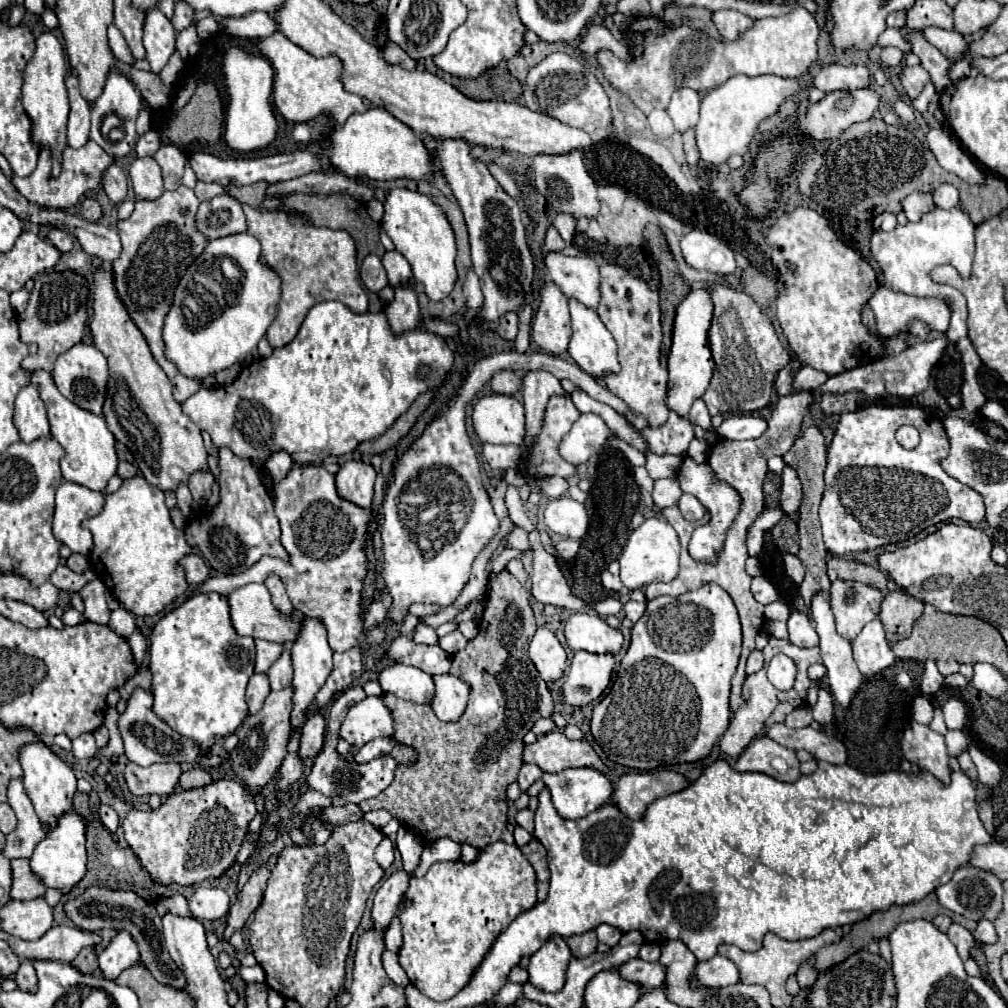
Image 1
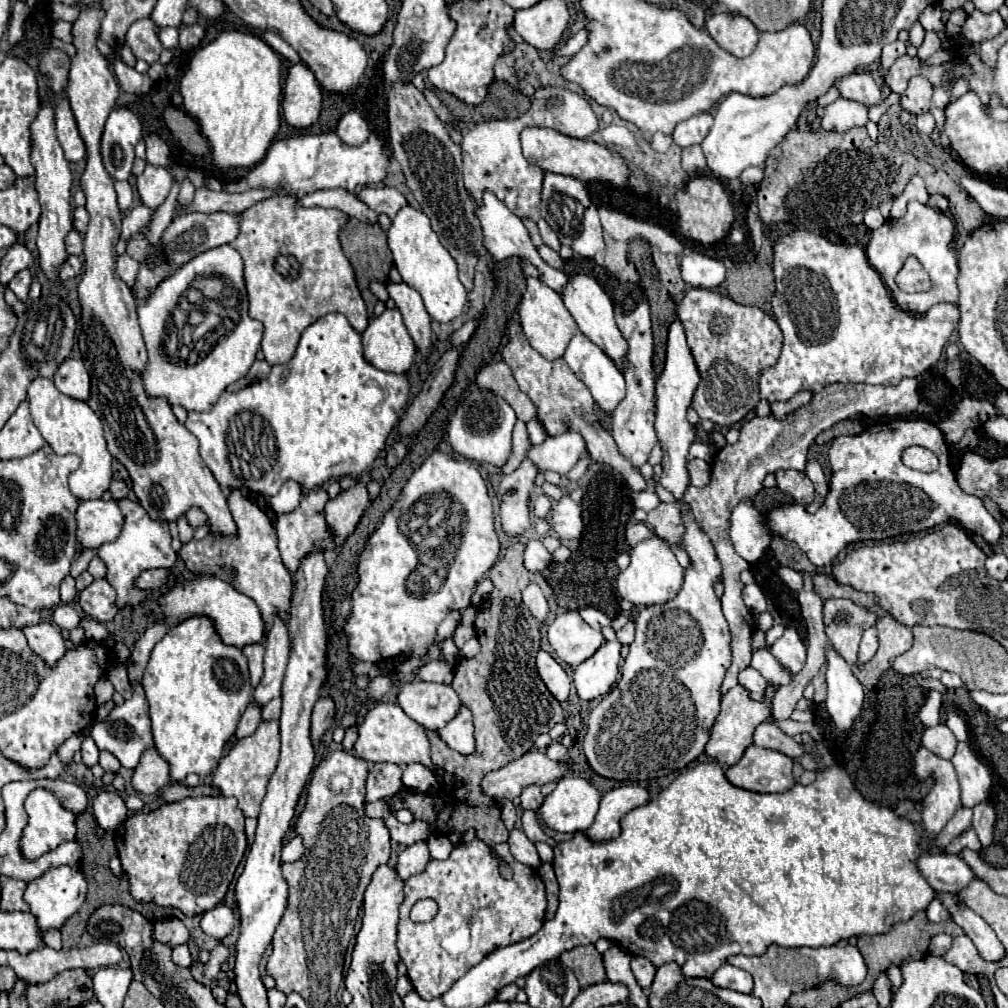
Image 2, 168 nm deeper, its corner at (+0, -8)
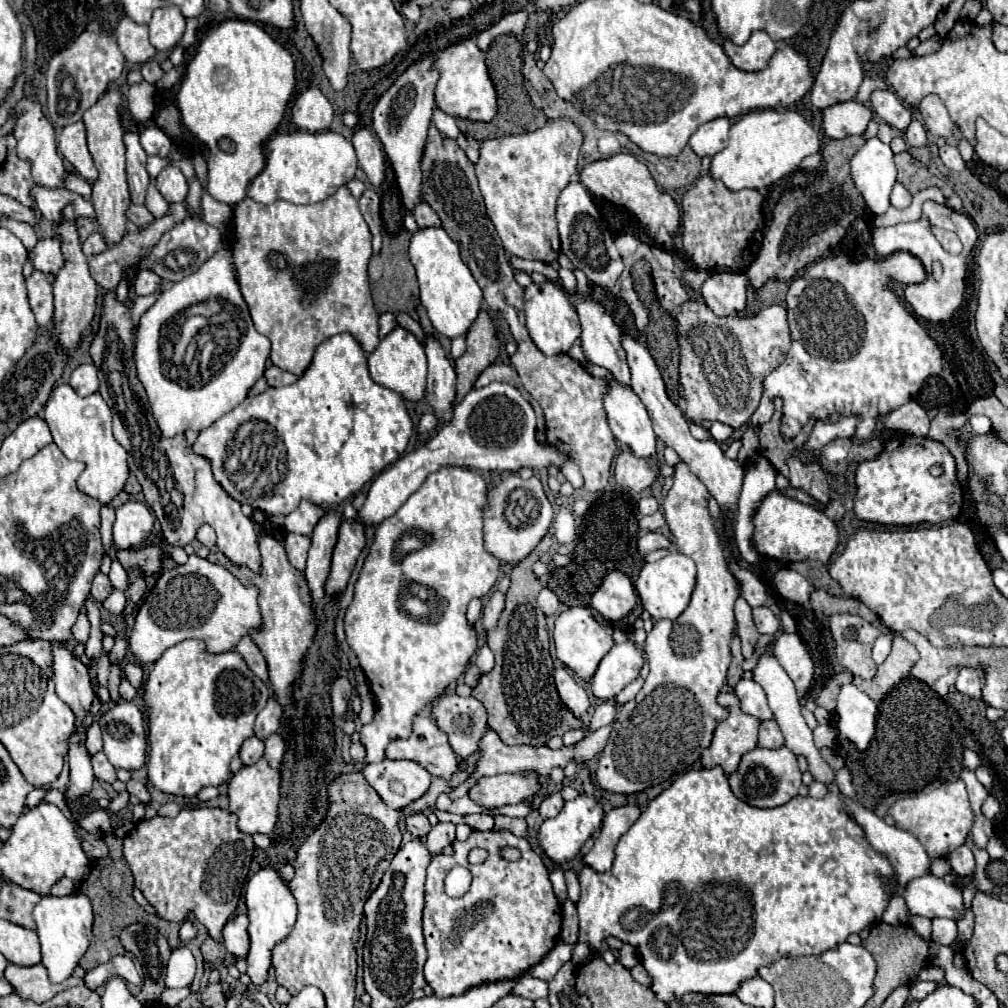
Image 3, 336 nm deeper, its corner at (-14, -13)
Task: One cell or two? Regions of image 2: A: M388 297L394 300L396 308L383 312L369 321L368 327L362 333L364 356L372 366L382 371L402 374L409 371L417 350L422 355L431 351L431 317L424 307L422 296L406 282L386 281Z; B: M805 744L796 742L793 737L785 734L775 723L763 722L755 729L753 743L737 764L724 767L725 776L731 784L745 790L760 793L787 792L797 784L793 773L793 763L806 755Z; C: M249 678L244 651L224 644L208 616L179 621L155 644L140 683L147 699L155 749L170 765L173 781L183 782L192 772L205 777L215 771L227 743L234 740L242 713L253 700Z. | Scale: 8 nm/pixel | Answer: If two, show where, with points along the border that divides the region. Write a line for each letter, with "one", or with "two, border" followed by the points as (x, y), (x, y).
A: two, border (397, 307), (401, 313), (403, 324), (417, 349)
B: two, border (752, 743), (781, 751), (793, 762)
C: one

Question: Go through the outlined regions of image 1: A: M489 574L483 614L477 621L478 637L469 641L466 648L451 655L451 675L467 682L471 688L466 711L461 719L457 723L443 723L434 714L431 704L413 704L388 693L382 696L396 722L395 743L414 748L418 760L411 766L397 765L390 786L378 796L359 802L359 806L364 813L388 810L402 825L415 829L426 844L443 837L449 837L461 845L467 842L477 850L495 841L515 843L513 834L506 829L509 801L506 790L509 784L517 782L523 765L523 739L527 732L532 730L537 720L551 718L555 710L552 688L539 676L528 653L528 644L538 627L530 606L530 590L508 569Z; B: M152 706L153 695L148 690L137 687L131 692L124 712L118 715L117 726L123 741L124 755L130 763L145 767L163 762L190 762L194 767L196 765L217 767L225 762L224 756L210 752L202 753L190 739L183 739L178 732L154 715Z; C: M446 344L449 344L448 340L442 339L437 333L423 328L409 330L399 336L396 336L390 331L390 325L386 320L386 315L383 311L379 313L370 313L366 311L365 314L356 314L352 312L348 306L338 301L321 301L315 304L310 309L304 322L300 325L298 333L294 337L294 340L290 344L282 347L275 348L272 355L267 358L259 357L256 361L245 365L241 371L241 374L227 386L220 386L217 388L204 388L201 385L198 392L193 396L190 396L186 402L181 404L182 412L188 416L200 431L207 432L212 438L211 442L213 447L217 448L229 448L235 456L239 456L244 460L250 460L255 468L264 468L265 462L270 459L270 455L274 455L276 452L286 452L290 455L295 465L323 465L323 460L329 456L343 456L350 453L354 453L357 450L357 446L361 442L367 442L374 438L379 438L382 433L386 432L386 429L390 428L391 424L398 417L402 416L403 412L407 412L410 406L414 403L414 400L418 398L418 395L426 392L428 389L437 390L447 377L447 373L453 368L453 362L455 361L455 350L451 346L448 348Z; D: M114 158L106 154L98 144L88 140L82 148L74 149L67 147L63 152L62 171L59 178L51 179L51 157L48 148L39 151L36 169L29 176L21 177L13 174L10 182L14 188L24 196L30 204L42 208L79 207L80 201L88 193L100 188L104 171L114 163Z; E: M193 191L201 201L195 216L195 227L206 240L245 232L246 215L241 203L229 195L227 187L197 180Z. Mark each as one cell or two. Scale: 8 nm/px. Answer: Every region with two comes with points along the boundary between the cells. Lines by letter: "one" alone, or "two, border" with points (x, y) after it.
A: one
B: one
C: one
D: one
E: two, border (228, 195), (218, 194), (211, 199), (201, 201)

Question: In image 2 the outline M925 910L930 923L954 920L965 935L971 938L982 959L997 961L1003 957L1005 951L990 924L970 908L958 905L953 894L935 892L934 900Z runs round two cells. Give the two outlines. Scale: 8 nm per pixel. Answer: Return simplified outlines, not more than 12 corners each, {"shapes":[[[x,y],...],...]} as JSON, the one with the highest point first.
{"shapes":[[[935,892],[951,920],[971,938],[982,959],[1005,951],[986,920],[961,907],[953,894]],[[939,898],[925,908],[930,923],[951,920],[950,911]]]}

